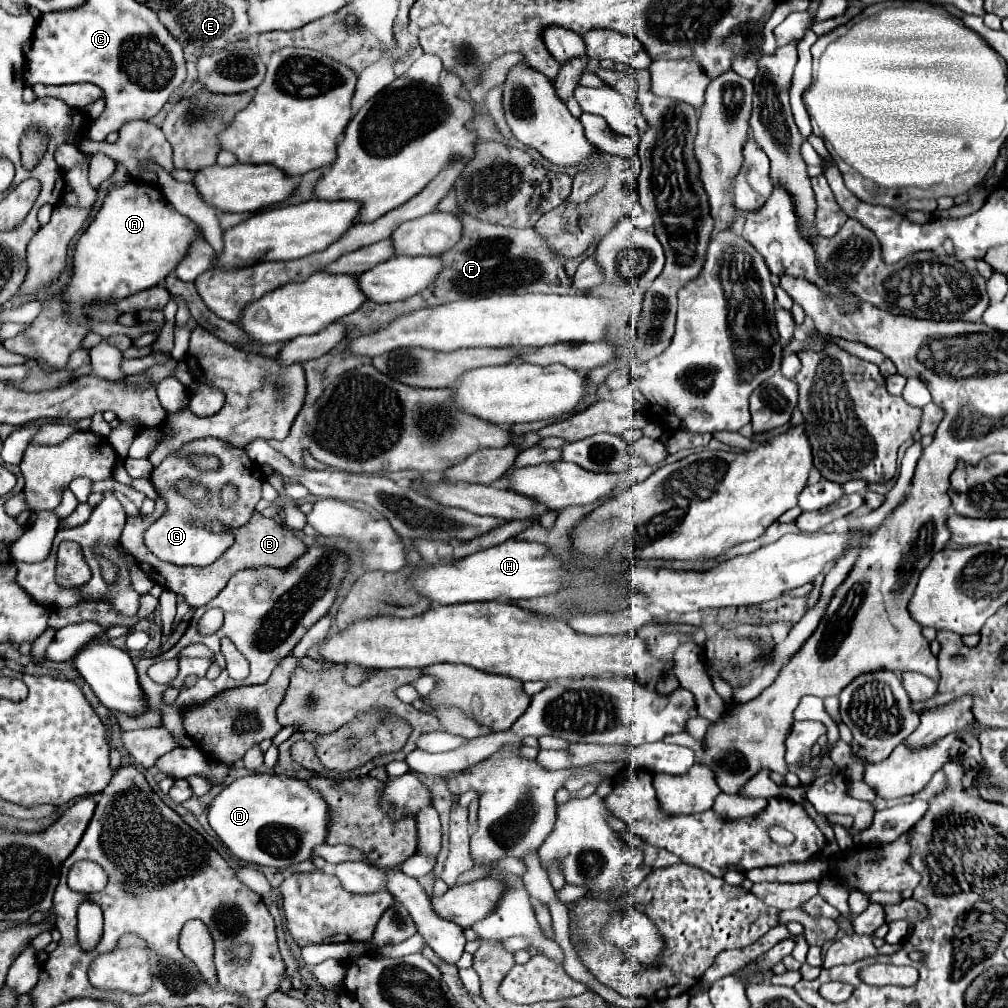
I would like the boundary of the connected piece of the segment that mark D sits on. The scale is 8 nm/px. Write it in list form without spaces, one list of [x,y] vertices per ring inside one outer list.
[[[252,773],[232,781],[212,803],[208,813],[210,827],[224,841],[224,845],[242,861],[268,865],[276,869],[284,869],[296,863],[302,863],[314,855],[314,849],[326,843],[326,833],[330,825],[330,809],[318,789],[314,789],[308,781],[278,773]]]

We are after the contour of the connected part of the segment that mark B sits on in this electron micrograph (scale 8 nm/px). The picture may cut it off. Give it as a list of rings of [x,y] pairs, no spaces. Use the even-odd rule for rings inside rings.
[[[156,499],[156,509],[154,509],[152,515],[148,515],[148,517],[128,517],[124,531],[122,531],[122,537],[120,537],[120,545],[124,547],[124,551],[128,551],[138,561],[140,569],[146,571],[150,579],[154,579],[154,582],[164,589],[180,595],[192,609],[210,603],[222,591],[222,587],[226,587],[226,583],[230,581],[230,577],[236,571],[250,569],[250,567],[256,567],[256,565],[288,567],[288,565],[294,563],[296,557],[300,557],[306,551],[306,545],[290,529],[276,523],[274,519],[266,519],[264,515],[254,513],[254,517],[250,519],[248,525],[234,529],[234,545],[216,563],[212,563],[208,567],[176,567],[172,563],[164,563],[158,557],[154,557],[142,541],[144,529],[150,527],[156,519],[160,519],[164,511],[166,511],[164,499]]]

